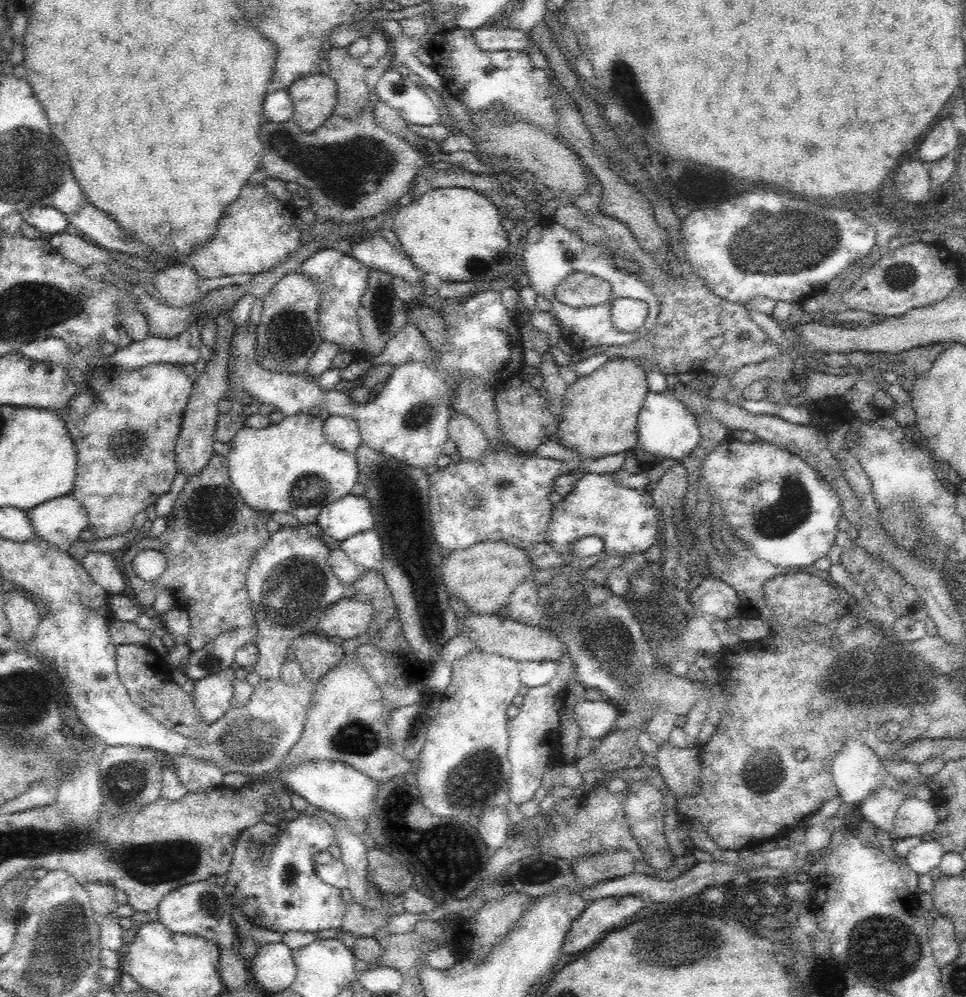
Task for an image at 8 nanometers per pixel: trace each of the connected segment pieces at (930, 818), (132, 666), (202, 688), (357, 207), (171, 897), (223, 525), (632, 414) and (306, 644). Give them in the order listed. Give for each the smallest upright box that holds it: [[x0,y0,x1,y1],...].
[[893,794,940,839],[115,644,170,707],[189,667,234,724],[259,94,424,223],[158,879,238,949],[124,452,271,651],[554,359,649,457],[290,633,345,680]]

